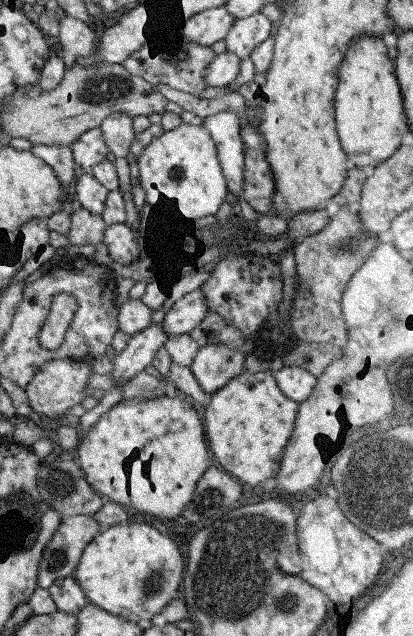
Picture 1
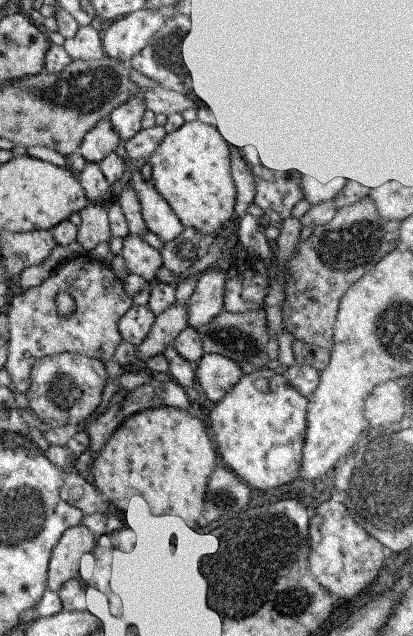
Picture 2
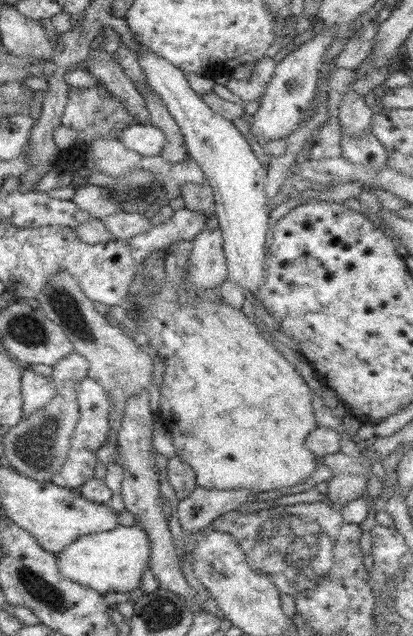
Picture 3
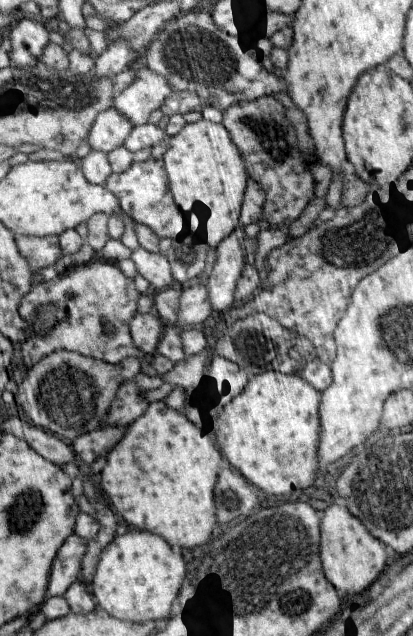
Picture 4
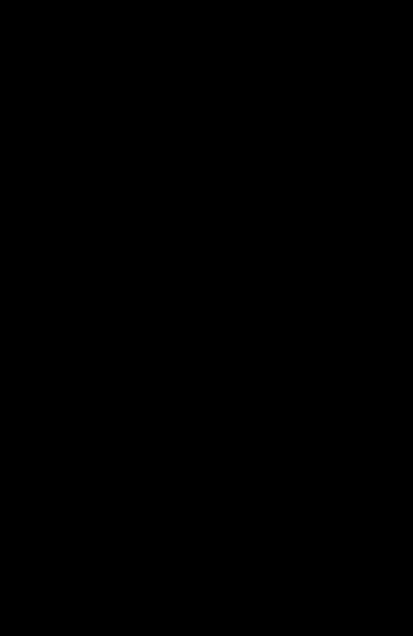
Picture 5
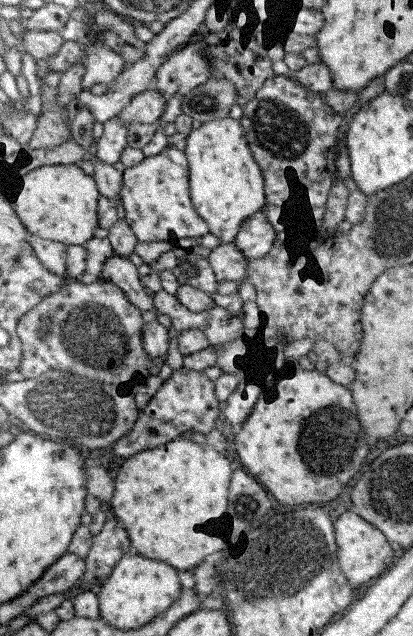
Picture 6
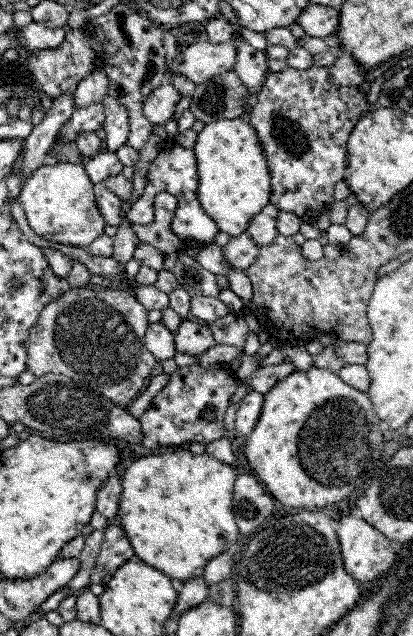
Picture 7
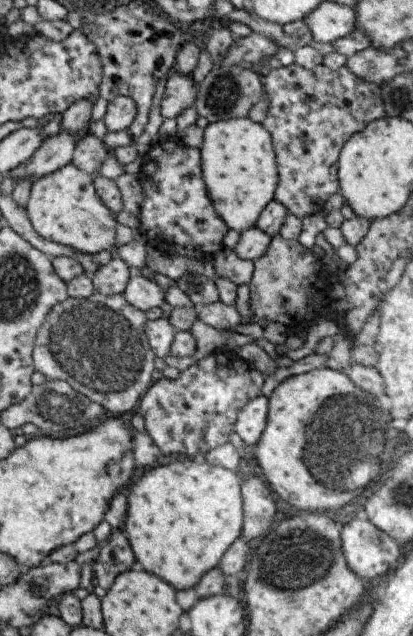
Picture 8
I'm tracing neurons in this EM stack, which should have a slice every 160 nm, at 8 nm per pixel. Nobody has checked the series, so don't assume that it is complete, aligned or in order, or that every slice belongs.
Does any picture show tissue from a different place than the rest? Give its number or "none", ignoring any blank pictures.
3

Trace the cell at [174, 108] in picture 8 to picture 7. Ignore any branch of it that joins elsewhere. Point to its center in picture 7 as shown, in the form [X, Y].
[158, 108]

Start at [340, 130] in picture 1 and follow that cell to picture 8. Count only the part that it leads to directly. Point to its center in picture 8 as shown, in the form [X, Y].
[378, 170]

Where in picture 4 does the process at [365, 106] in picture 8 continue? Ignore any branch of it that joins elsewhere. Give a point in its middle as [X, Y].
[267, 141]

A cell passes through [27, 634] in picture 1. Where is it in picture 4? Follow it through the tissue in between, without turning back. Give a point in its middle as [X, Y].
[76, 632]

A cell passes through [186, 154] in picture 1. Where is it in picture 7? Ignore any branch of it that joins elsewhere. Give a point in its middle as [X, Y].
[234, 184]

